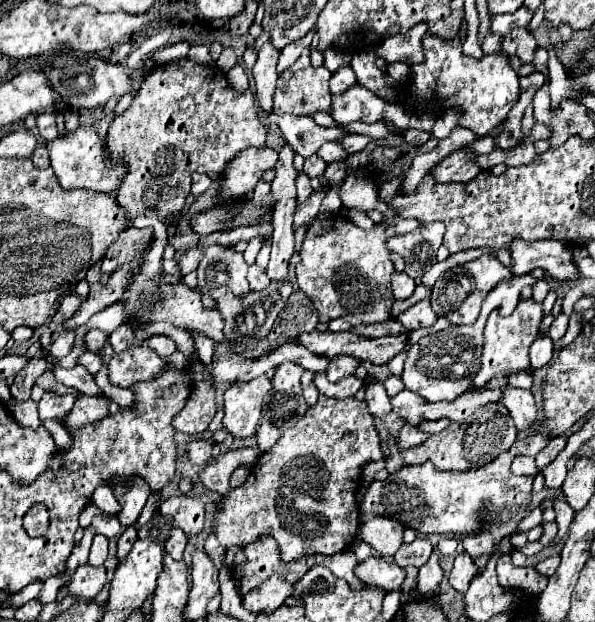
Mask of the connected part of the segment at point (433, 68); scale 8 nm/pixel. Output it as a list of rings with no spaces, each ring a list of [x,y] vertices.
[[[434,34],[422,36],[424,64],[410,66],[408,82],[400,88],[400,102],[416,112],[438,112],[456,108],[460,110],[458,126],[472,130],[476,136],[490,134],[518,102],[518,74],[510,68],[508,54],[504,50],[496,54],[484,54],[480,60],[462,52],[460,38],[444,40]]]

